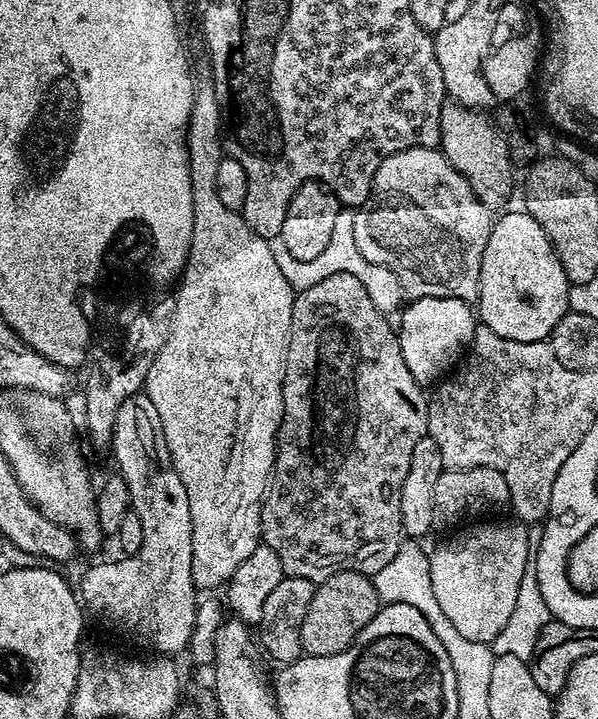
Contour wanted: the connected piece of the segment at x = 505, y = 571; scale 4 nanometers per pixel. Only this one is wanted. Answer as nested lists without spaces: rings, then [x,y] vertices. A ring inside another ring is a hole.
[[[488,518],[483,522],[472,522],[467,526],[461,527],[459,530],[453,531],[449,540],[444,540],[436,549],[431,549],[428,561],[430,562],[430,582],[434,586],[434,598],[438,598],[438,606],[445,612],[446,618],[450,618],[450,623],[456,627],[465,638],[471,638],[474,642],[482,642],[491,645],[494,638],[498,638],[498,634],[502,634],[502,626],[506,626],[506,622],[510,622],[510,613],[514,610],[514,601],[518,598],[518,586],[522,582],[522,570],[526,570],[526,562],[530,559],[530,548],[528,552],[528,532],[529,529],[521,524],[515,518],[507,518],[508,520],[500,520],[504,518]]]

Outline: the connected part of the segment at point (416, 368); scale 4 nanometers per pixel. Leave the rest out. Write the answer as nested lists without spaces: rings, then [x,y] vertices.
[[[415,298],[399,316],[398,335],[402,358],[410,374],[414,374],[421,386],[435,385],[445,373],[457,367],[478,327],[478,316],[473,305],[458,298]]]

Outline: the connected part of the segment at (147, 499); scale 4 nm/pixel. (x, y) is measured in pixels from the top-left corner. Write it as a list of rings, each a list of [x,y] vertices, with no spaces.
[[[143,391],[135,392],[118,410],[118,418],[114,422],[110,453],[116,459],[118,473],[125,479],[129,491],[131,511],[138,514],[142,522],[142,546],[133,556],[121,555],[120,560],[103,568],[96,564],[84,572],[78,584],[78,595],[83,607],[89,613],[101,616],[136,636],[141,636],[146,643],[160,654],[176,654],[189,647],[192,631],[196,621],[196,605],[198,589],[192,577],[192,523],[190,522],[190,498],[186,498],[186,486],[182,486],[182,478],[178,478],[178,470],[174,470],[174,462],[170,458],[170,450],[166,446],[166,434],[162,434],[162,422],[158,419],[158,410],[154,402],[144,395]]]

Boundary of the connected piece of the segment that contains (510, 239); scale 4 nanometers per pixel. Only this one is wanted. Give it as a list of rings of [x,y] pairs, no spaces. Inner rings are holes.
[[[523,210],[507,212],[503,213],[505,216],[501,220],[499,217],[493,223],[490,242],[486,242],[486,250],[482,254],[478,316],[483,327],[494,330],[494,334],[502,338],[510,338],[514,342],[547,341],[554,326],[558,326],[558,322],[570,308],[568,304],[570,285],[566,278],[566,270],[562,270],[562,262],[558,262],[558,254],[550,238],[546,238],[546,230],[538,226],[538,222],[530,213]]]

